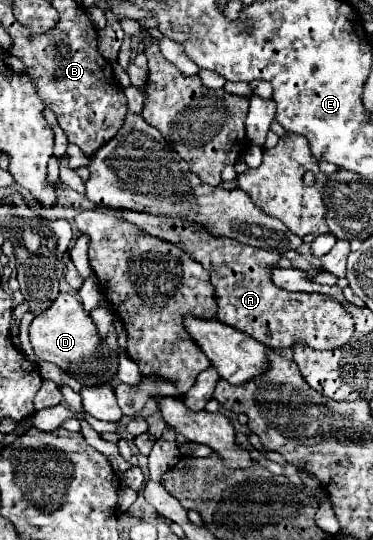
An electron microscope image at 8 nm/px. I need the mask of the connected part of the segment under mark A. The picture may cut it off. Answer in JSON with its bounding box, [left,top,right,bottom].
[120,211,352,349]

